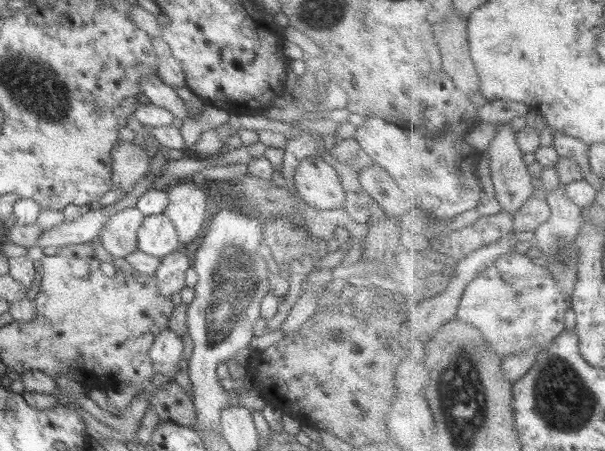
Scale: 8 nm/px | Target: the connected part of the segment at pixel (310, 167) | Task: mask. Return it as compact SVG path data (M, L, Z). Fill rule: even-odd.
M321 157L301 159L295 168L293 182L304 202L317 210L341 209L346 202L337 171Z

